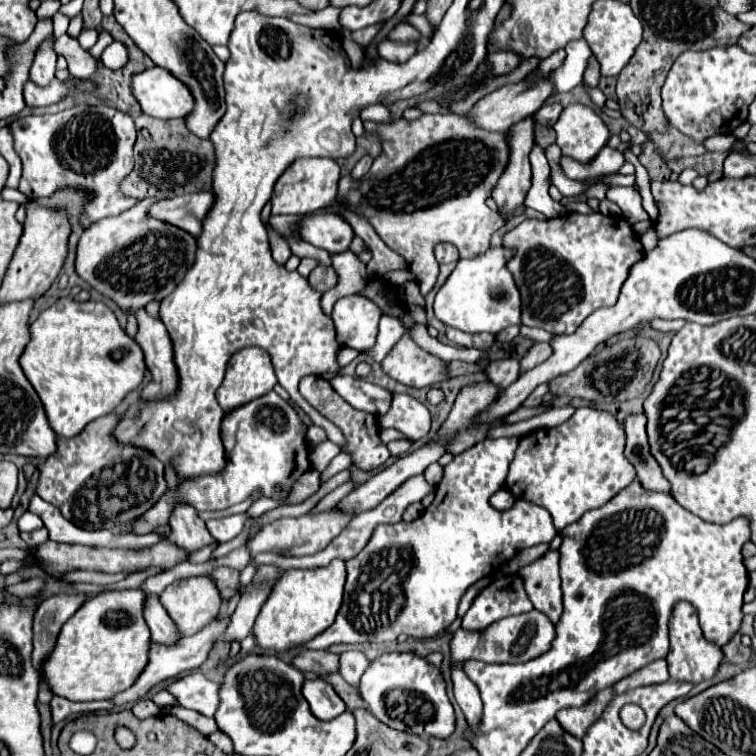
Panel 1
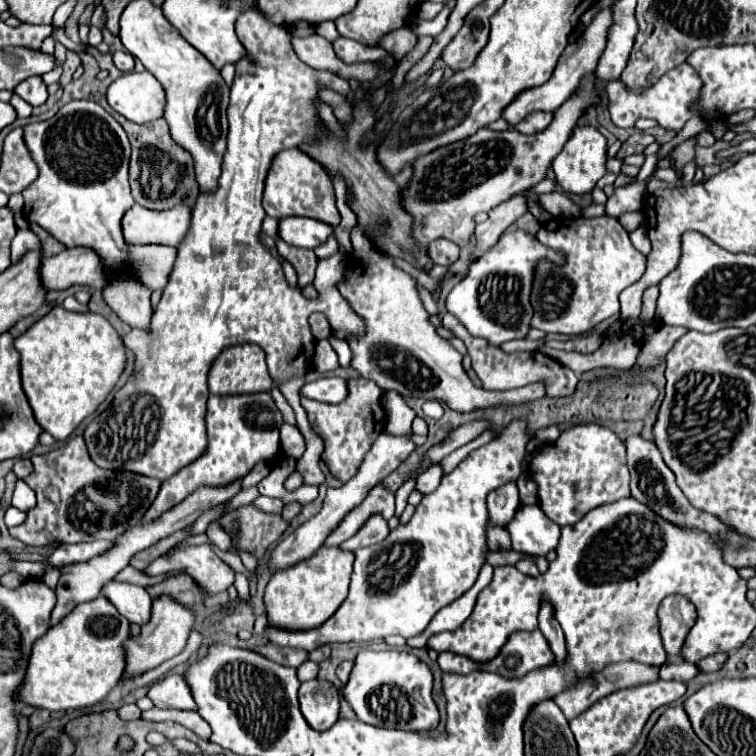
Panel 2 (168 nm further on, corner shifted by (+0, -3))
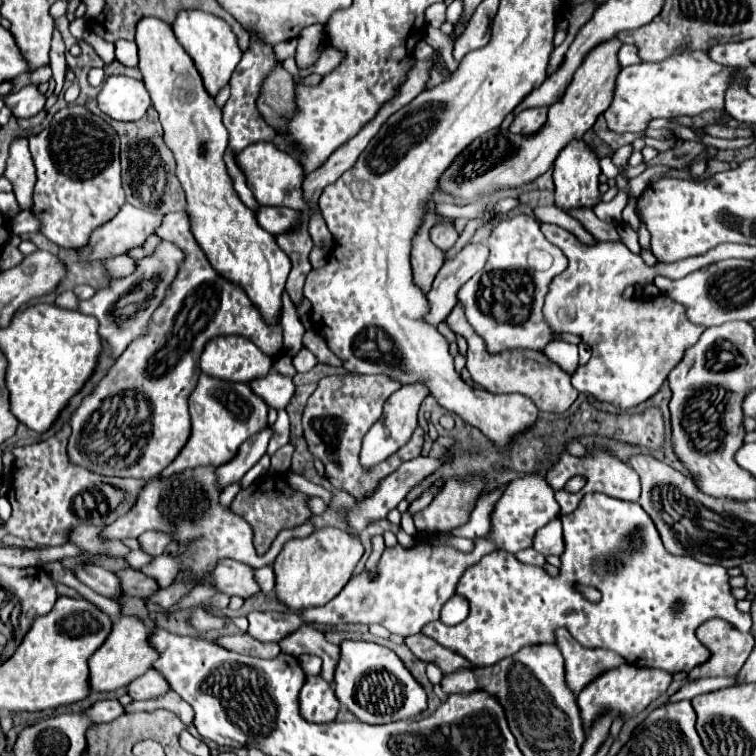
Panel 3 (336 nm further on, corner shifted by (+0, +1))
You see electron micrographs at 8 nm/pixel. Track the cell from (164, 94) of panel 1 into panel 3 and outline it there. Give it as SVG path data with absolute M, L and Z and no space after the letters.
M125 75L107 77L99 95L97 107L115 121L137 121L151 105L143 81Z

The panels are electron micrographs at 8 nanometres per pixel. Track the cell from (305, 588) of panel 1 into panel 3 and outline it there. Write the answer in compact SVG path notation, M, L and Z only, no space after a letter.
M337 527L315 529L305 539L289 539L273 563L277 577L277 599L291 609L307 609L329 603L351 579L355 565L363 557L363 551L365 549L359 537Z

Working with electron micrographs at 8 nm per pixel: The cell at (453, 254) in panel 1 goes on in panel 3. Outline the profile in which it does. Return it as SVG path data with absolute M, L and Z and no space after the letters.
M441 221L441 223L433 225L433 229L431 229L431 241L433 241L441 251L449 251L449 249L455 245L457 237L459 237L459 233L455 231L453 223L447 223L447 221Z

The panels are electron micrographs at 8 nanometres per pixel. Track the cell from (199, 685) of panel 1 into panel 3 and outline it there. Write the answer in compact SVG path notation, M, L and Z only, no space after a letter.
M149 669L145 675L133 679L127 685L127 695L131 699L151 699L151 697L159 697L167 691L169 691L169 683L155 669Z

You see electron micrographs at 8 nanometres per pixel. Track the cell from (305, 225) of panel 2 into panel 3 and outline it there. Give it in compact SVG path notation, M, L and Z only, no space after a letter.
M259 207L255 211L255 217L267 233L277 237L285 233L285 229L293 229L293 225L297 225L299 213L287 207Z

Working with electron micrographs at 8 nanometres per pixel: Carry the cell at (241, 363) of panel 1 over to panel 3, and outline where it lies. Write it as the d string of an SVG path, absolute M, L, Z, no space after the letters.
M221 335L205 345L199 367L217 379L249 383L271 371L271 357L241 335Z

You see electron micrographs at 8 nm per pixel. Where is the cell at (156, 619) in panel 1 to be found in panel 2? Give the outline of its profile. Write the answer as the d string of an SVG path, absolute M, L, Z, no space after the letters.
M109 581L103 587L103 593L131 623L145 625L145 621L149 621L153 597L149 597L149 591L145 587Z

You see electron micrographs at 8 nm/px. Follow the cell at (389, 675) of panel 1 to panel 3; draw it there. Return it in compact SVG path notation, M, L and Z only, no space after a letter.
M343 641L335 669L335 697L359 721L369 725L409 719L427 709L427 695L403 661L389 649L367 641Z

